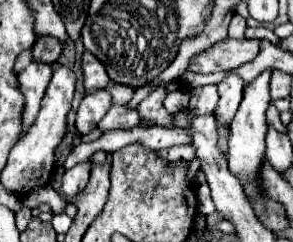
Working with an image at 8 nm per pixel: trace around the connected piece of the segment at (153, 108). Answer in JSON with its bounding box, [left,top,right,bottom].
[137,80,181,128]

